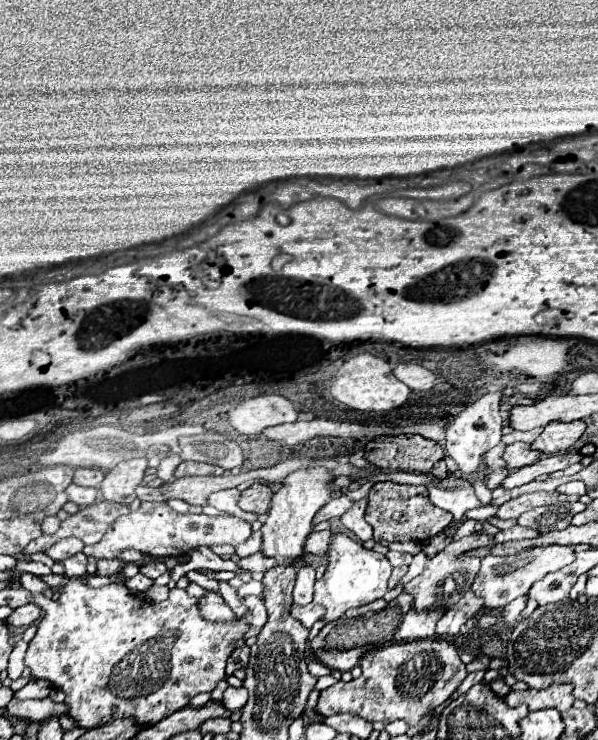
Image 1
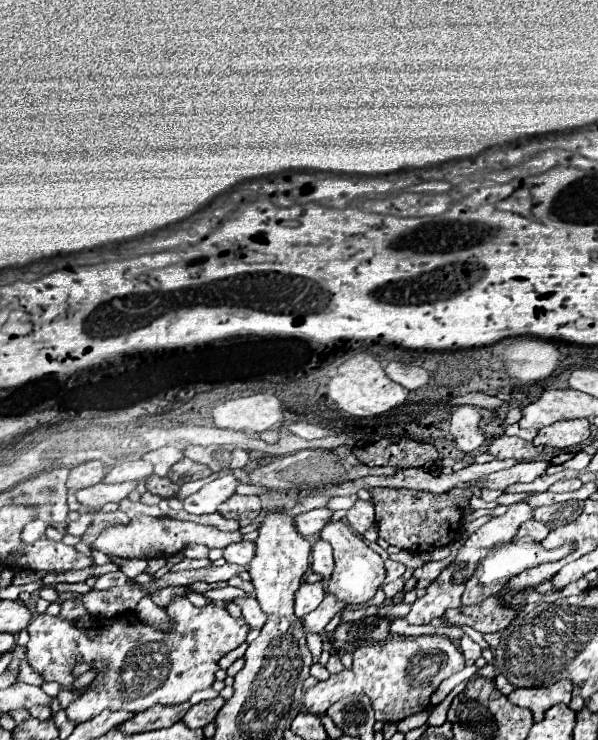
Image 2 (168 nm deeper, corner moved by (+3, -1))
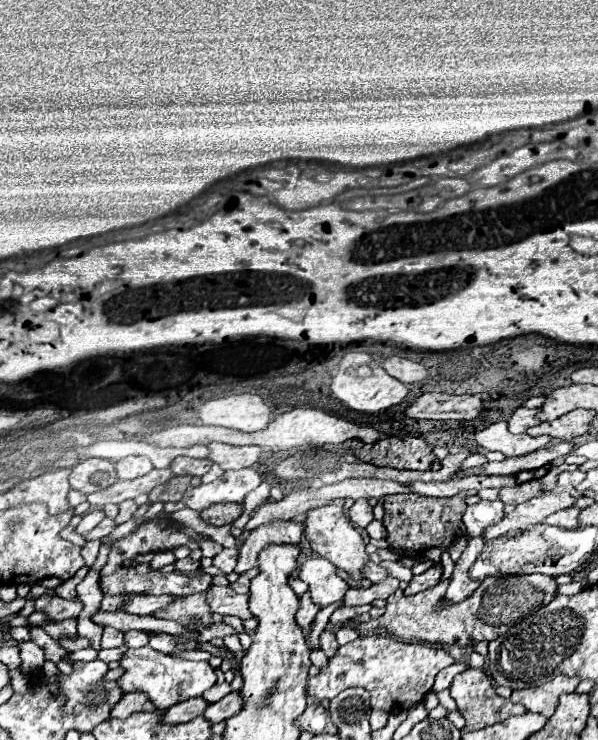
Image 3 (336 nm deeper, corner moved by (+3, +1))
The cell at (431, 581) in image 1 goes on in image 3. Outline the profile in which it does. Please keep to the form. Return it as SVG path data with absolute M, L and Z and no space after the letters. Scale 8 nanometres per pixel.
M548 492L538 498L532 498L528 502L522 502L516 506L514 512L506 514L498 524L490 526L484 530L484 538L492 540L498 536L504 536L508 530L524 530L532 524L540 524L546 516L572 508L576 504L576 498L570 496L568 492Z

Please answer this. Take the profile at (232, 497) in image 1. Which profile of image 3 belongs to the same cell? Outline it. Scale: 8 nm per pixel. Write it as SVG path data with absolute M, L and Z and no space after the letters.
M254 468L226 470L220 478L210 484L200 484L184 492L184 504L192 510L202 510L218 502L242 504L246 494L262 482L262 476Z

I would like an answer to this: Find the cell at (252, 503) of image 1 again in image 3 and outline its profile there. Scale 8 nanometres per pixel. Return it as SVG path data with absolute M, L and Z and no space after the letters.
M220 504L210 506L208 510L200 510L200 518L212 526L226 526L232 524L242 512L240 504Z

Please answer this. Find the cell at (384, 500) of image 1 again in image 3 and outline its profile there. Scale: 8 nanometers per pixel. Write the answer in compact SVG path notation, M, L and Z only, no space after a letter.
M461 492L452 496L452 498L420 498L416 494L392 494L392 496L384 496L382 498L382 506L384 506L384 526L388 530L388 544L390 548L400 554L400 556L408 556L412 560L432 560L434 566L430 570L426 570L420 576L414 576L408 584L408 588L404 590L406 594L418 594L422 590L428 590L432 586L436 586L442 578L442 564L440 564L440 556L450 548L450 544L458 538L466 534L466 528L462 524L462 514L466 510L465 499L468 496L476 495L477 492Z

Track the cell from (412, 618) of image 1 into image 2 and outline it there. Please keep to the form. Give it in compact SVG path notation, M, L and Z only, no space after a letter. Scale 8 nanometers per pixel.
M452 566L442 570L442 574L424 588L426 594L422 598L416 598L410 614L406 616L408 624L430 624L430 620L444 616L446 610L460 606L460 596L464 592L464 584L452 582L454 570L456 568L452 568Z

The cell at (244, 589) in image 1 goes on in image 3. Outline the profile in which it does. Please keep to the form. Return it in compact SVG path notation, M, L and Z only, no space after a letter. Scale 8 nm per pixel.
M128 594L124 598L124 606L120 610L128 612L128 614L152 614L156 608L162 608L168 602L174 602L174 600L176 598L172 598L172 596L136 596L136 594Z

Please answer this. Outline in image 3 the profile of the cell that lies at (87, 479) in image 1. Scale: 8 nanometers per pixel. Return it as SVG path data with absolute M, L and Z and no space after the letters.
M86 458L78 462L70 474L70 486L84 494L104 490L116 480L114 464L104 458Z

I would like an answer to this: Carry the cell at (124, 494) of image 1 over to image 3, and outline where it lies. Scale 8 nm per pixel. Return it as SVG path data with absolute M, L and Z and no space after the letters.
M128 456L116 462L118 478L138 478L152 470L152 462L142 456Z

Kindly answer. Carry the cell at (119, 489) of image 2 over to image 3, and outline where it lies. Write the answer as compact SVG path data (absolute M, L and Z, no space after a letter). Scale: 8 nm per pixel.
M164 468L164 470L152 470L150 474L134 478L134 480L118 480L116 484L112 484L106 490L88 494L88 502L90 502L90 506L106 506L108 502L120 504L126 498L136 498L140 494L148 494L152 488L166 484L172 476L174 476L172 470Z

